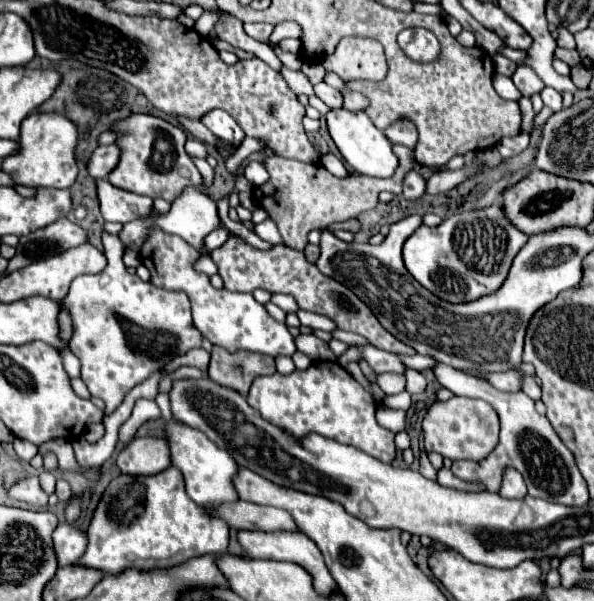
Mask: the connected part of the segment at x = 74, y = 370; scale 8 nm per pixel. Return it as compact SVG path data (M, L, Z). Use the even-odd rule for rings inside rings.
M69 348L60 350L63 366L70 378L80 377L81 364Z

